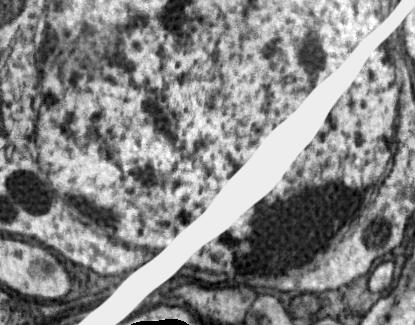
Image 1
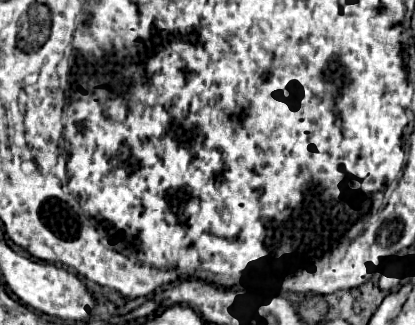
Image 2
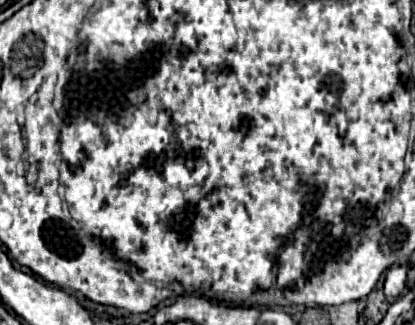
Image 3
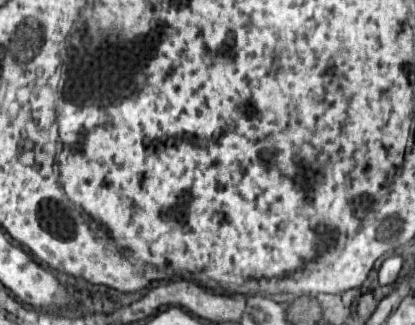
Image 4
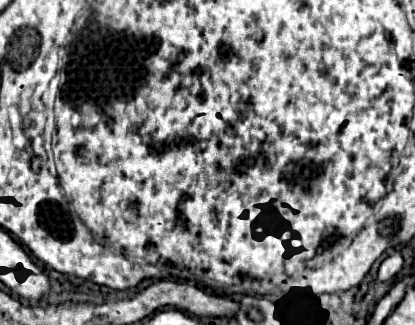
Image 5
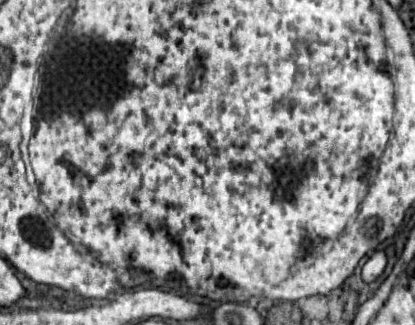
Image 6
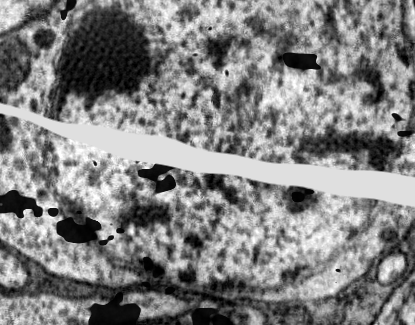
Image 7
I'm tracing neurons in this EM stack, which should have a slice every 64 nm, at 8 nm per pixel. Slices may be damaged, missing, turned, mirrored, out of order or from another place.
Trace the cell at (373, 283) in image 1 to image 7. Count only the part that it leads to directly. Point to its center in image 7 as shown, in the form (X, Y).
(393, 265)

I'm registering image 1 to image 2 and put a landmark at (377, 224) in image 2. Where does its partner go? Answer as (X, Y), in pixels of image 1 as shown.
(365, 223)

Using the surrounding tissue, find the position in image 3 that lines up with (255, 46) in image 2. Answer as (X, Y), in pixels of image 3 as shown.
(252, 60)

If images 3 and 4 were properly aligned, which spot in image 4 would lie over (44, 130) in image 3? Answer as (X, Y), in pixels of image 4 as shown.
(45, 109)

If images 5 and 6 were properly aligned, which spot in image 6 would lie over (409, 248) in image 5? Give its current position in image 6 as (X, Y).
(391, 251)

